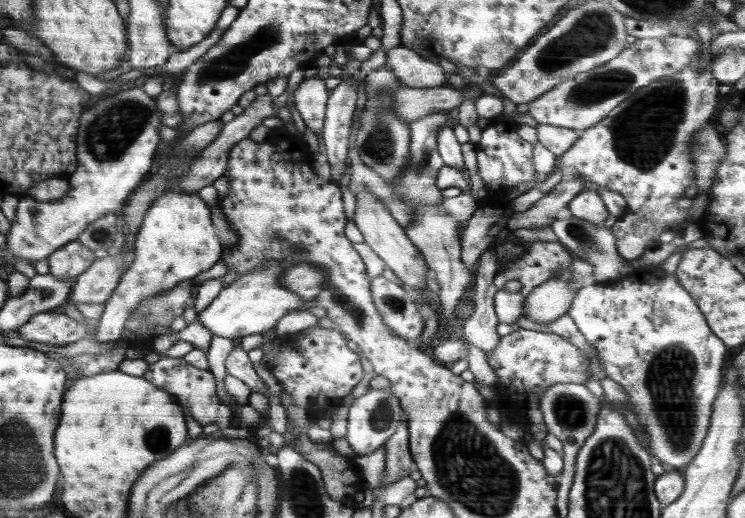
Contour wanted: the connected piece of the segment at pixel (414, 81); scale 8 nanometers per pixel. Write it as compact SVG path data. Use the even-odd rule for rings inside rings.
M402 44L386 52L386 66L402 84L410 88L434 88L447 84L448 76L440 65L428 61Z

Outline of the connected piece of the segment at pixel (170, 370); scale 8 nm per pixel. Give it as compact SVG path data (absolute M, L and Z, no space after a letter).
M166 356L148 365L148 370L143 377L151 381L152 384L160 385L168 392L175 393L175 396L180 400L181 407L188 408L190 416L203 427L208 424L219 424L222 432L225 432L225 429L222 428L230 428L230 425L226 425L230 410L222 406L216 393L216 380L210 374L210 370L198 370L197 367L192 368L189 363L182 364L182 358Z

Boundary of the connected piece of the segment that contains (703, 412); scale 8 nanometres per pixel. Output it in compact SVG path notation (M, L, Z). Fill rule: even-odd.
M657 267L646 280L642 280L638 270L633 270L615 281L586 283L576 293L567 313L575 319L575 324L587 337L588 343L599 352L607 378L626 389L628 409L637 415L648 437L648 451L656 456L658 463L661 461L675 470L691 463L710 431L714 402L722 382L726 346L710 330L698 304L688 290L679 284L675 274Z

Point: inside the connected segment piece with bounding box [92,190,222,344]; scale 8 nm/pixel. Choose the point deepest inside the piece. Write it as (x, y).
(177, 241)

